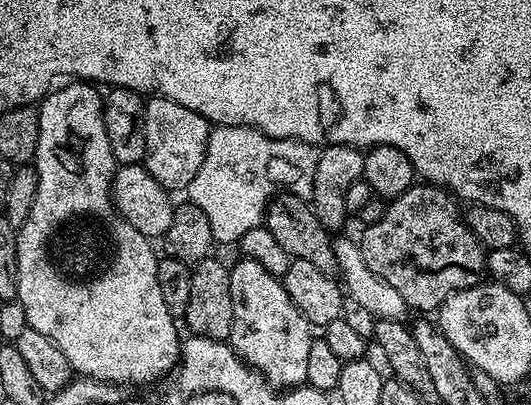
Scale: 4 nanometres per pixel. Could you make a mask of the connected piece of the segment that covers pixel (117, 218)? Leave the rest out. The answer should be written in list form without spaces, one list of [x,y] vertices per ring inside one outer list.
[[[85,80],[70,81],[70,86],[58,85],[56,88],[50,89],[49,93],[41,99],[36,107],[37,119],[39,120],[39,138],[37,147],[35,148],[35,156],[33,162],[37,171],[37,191],[35,192],[35,202],[31,204],[31,214],[27,216],[27,220],[20,226],[17,231],[17,297],[16,301],[23,304],[23,312],[27,312],[27,320],[29,321],[29,329],[35,332],[43,332],[43,336],[47,336],[47,340],[51,340],[55,344],[55,348],[59,348],[59,352],[63,352],[63,356],[67,356],[69,367],[73,369],[82,378],[94,378],[95,380],[103,380],[104,382],[116,382],[118,384],[126,384],[130,382],[133,386],[141,386],[144,382],[157,382],[165,373],[172,371],[176,367],[181,357],[182,335],[177,335],[178,323],[175,321],[173,313],[167,308],[167,304],[163,301],[163,292],[159,292],[159,280],[157,279],[157,264],[159,254],[153,251],[154,243],[143,236],[143,232],[139,232],[139,228],[131,228],[131,224],[127,224],[127,220],[122,218],[113,208],[113,176],[117,172],[119,163],[115,160],[115,156],[111,152],[111,144],[107,141],[107,128],[103,124],[103,112],[105,111],[105,103],[103,94],[96,85],[90,84]]]

